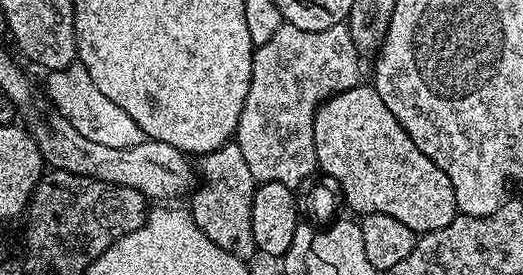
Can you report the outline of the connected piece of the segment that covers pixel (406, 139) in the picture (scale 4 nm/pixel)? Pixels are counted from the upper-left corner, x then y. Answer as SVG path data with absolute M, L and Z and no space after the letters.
M358 85L349 91L339 91L338 94L330 99L325 99L320 110L316 113L314 121L314 141L316 142L316 162L319 170L336 183L340 189L340 193L345 204L348 203L357 211L357 216L373 215L374 213L386 213L386 217L395 217L397 221L402 221L402 225L406 225L417 233L433 231L434 229L442 229L446 225L450 225L450 221L455 219L458 212L456 202L454 201L454 185L450 185L450 177L446 177L446 173L442 173L442 169L438 169L438 165L434 165L434 161L430 161L430 157L426 157L426 153L419 151L414 145L414 141L410 141L410 137L402 129L402 125L394 117L394 113L390 113L390 109L386 109L386 105L382 101L382 97L378 97L375 86Z

